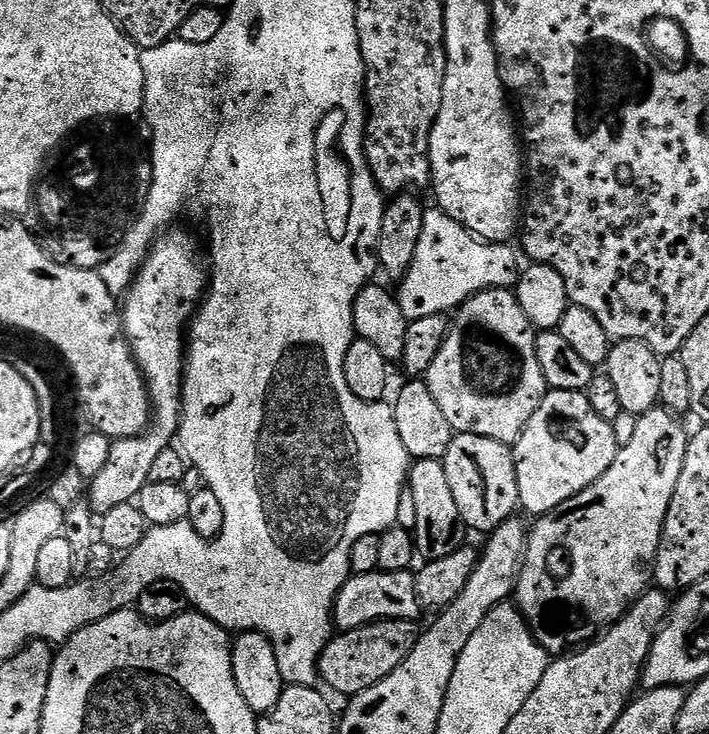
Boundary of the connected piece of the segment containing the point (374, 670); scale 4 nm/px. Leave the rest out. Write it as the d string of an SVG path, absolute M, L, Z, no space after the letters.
M376 620L373 624L333 635L320 655L319 679L325 680L334 691L341 692L344 698L354 697L382 682L382 678L398 670L414 650L421 633L416 626L416 620Z

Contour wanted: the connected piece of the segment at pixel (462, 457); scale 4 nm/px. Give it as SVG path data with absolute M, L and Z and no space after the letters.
M465 432L453 435L450 450L446 450L443 458L446 479L450 482L450 491L454 494L454 503L458 506L458 514L462 518L465 529L483 534L495 532L502 522L513 519L517 515L520 495L518 494L518 474L516 473L516 457L513 449L502 442L494 442L494 438L482 438L478 434Z

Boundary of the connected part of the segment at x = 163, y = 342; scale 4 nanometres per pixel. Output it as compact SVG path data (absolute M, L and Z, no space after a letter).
M180 226L165 231L149 248L144 265L123 297L124 337L128 339L136 364L144 375L152 403L152 418L141 436L113 440L106 466L90 481L93 513L103 514L114 510L114 506L133 503L137 494L149 483L150 469L158 454L162 454L162 450L169 448L177 439L184 410L186 333L210 283L205 257L201 253L200 256L196 253L195 242Z

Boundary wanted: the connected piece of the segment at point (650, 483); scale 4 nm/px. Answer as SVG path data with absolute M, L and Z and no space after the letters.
M663 406L654 407L646 415L639 417L634 426L634 438L631 442L619 445L616 460L610 466L610 470L606 470L606 474L602 474L602 478L598 478L598 482L586 486L586 490L582 490L574 498L562 502L562 506L558 506L554 511L539 517L531 525L528 533L528 547L524 549L524 562L520 566L520 577L516 580L514 603L523 613L524 620L529 624L536 640L543 645L549 654L567 654L583 648L585 644L597 639L601 630L615 624L639 600L643 592L649 591L650 585L653 583L652 570L656 567L656 555L660 545L660 535L664 529L664 519L670 510L670 502L674 498L678 478L682 478L682 466L686 462L686 454L688 453L690 432L689 429L686 430L680 425L680 420L679 415L669 412Z

